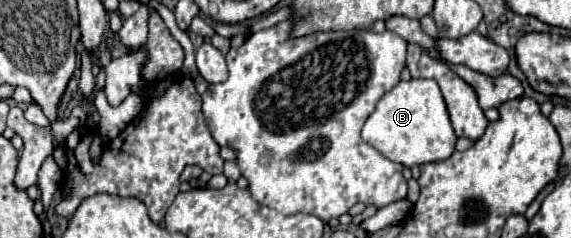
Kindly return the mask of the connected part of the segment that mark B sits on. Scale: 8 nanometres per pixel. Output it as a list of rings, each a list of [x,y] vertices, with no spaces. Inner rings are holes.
[[[409,79],[399,81],[387,91],[375,111],[363,125],[363,141],[375,147],[387,159],[405,167],[423,165],[429,161],[443,161],[455,151],[457,135],[451,127],[445,101],[439,85],[433,79]]]

